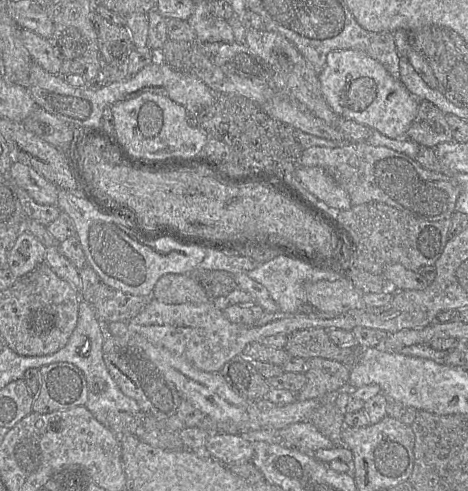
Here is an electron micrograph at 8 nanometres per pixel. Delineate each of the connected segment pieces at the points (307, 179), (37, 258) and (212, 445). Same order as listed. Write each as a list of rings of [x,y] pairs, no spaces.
[[[298,166],[295,175],[311,194],[329,207],[338,211],[352,207],[348,193],[323,168]]]
[[[23,230],[8,250],[7,267],[17,277],[33,271],[44,262],[46,247],[31,233]]]
[[[213,432],[210,434],[204,453],[224,465],[252,461],[254,445],[240,434]]]

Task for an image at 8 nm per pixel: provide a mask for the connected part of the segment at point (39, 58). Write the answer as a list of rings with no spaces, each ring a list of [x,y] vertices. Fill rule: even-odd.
[[[21,30],[21,40],[33,62],[51,74],[60,74],[61,61],[50,41],[27,30]]]

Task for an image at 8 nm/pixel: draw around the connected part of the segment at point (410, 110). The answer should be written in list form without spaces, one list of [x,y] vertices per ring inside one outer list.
[[[342,49],[329,52],[325,67],[317,76],[322,94],[333,112],[341,118],[350,119],[372,130],[377,130],[389,138],[405,137],[417,115],[420,101],[407,90],[400,79],[395,79],[380,62],[362,51]]]

